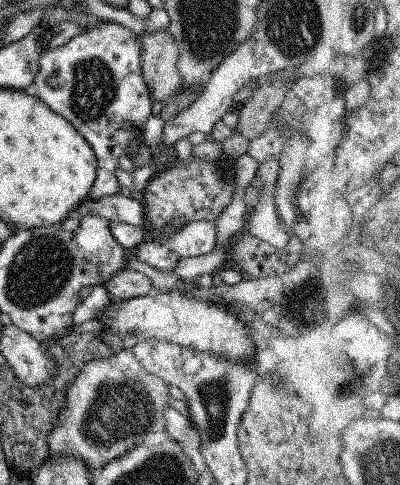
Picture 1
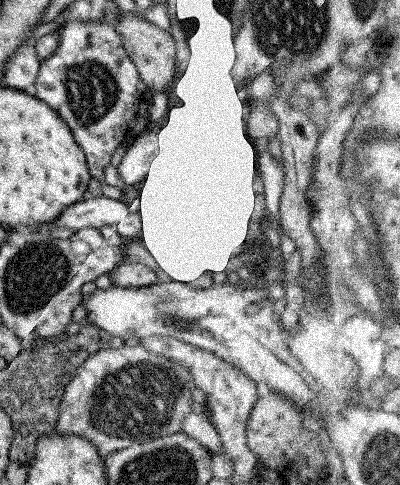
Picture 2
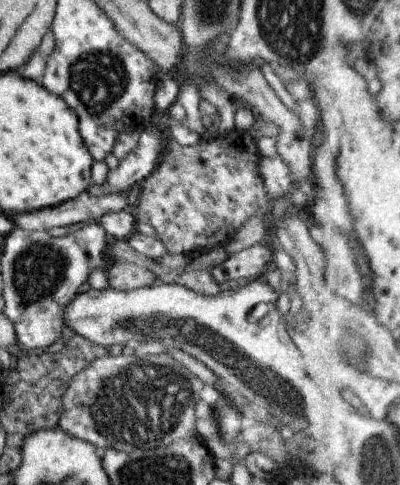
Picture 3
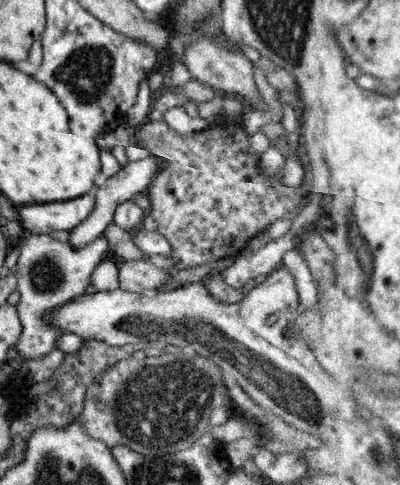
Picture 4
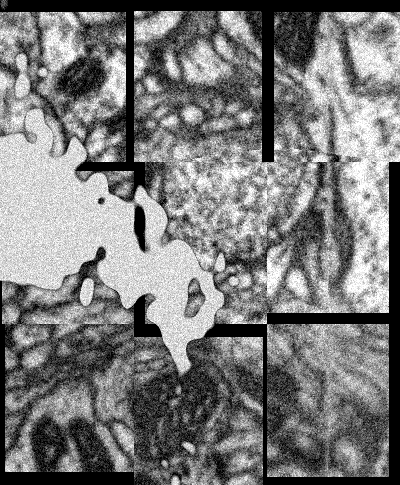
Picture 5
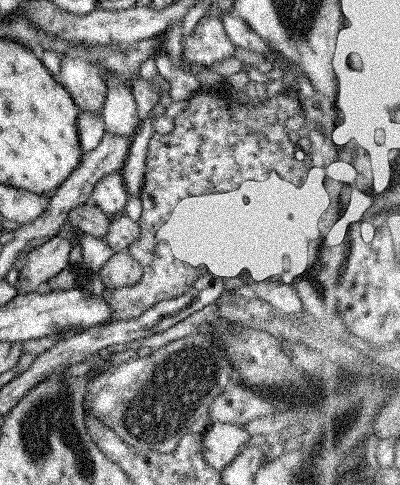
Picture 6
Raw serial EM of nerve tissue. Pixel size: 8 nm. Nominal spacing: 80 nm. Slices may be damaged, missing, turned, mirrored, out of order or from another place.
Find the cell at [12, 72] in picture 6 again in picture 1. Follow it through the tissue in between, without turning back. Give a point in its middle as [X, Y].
[34, 169]

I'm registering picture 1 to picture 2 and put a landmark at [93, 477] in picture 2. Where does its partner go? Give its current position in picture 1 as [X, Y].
[88, 483]

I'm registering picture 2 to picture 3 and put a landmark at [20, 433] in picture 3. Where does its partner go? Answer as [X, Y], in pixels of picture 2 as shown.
[25, 427]

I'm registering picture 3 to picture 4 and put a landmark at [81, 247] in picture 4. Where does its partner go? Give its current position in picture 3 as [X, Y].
[69, 245]

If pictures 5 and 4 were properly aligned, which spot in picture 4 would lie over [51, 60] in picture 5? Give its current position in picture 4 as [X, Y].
[56, 47]

